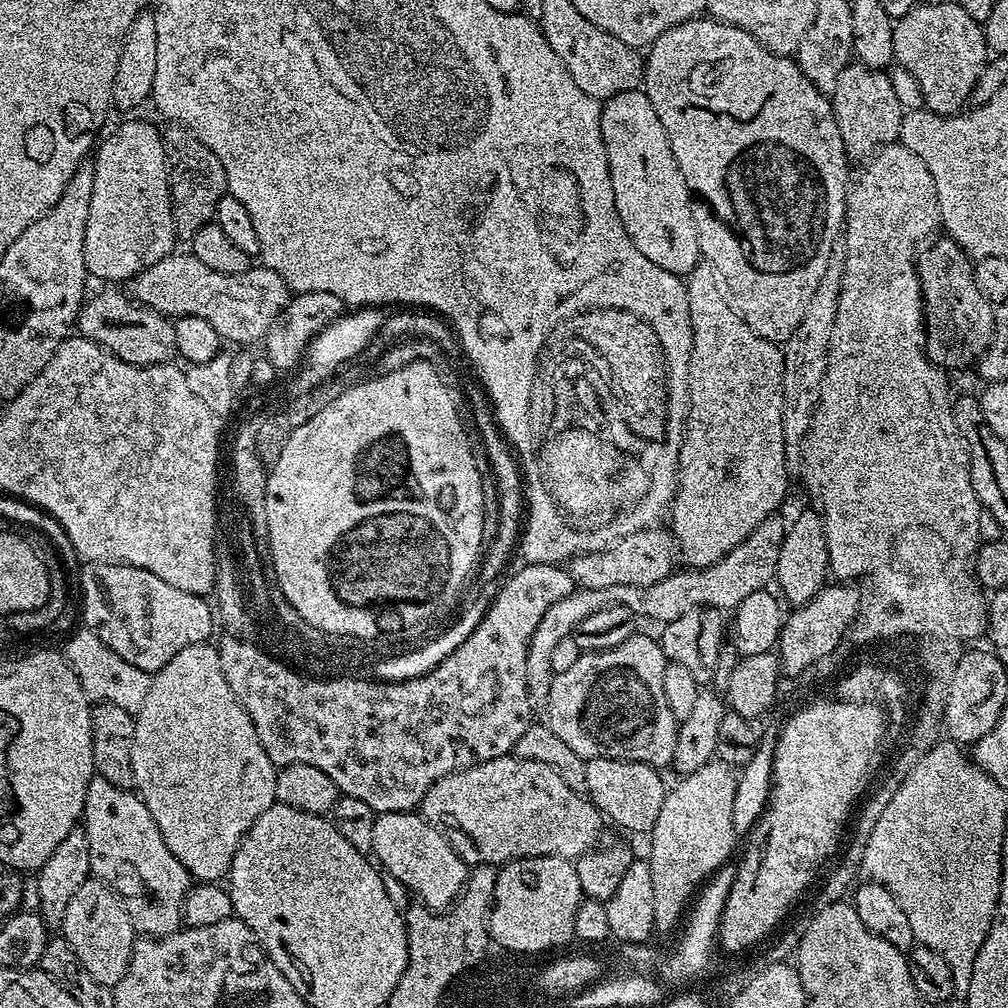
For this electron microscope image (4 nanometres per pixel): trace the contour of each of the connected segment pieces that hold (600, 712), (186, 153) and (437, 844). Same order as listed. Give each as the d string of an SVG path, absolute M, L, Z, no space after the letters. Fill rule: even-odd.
M634 634L626 638L626 642L613 648L585 651L578 658L578 662L570 666L570 670L562 670L553 675L550 690L546 694L548 700L546 723L550 730L554 730L554 734L558 734L558 738L562 738L572 756L573 754L581 756L581 761L587 762L596 757L608 758L608 755L612 755L612 758L651 764L657 770L663 769L663 764L668 766L673 763L672 755L675 752L680 725L670 710L666 694L662 690L662 678L670 661L664 656L659 639L652 637L651 640L648 636L640 635ZM588 708L596 712L597 718L600 719L596 724L596 733L592 733L592 728L584 717Z
M177 127L163 131L164 157L168 163L168 189L172 195L172 217L176 227L176 235L181 241L190 242L202 226L213 223L216 219L218 202L228 192L226 170L222 170L222 162L218 162L218 154L207 148L198 137L189 135L188 140L182 136Z
M415 811L379 813L374 822L371 855L378 864L380 859L379 867L389 877L392 875L402 887L409 888L404 890L411 893L425 908L444 910L463 892L470 868L468 864L464 865L463 858L452 849L451 842L444 837L447 835L441 829L429 823L423 815L416 815L420 814Z

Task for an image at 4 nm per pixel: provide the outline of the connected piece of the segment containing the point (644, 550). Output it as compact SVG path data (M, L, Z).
M640 530L628 535L624 544L604 552L588 552L573 559L574 579L580 588L606 589L620 585L654 585L671 575L678 558L675 537L667 530Z

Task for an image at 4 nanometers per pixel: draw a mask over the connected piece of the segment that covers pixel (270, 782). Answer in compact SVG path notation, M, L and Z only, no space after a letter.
M205 642L203 644L195 644L194 646L190 646L186 650L182 650L182 654L174 654L174 658L172 659L172 664L175 665L176 668L176 684L172 684L172 664L167 664L166 666L162 666L162 670L155 675L152 676L152 685L150 686L150 694L146 694L146 702L142 702L142 706L140 707L140 711L135 713L136 717L136 729L134 730L134 742L132 743L132 769L134 770L134 778L136 779L134 788L138 793L141 800L144 801L144 804L150 810L150 814L154 818L154 822L156 824L240 824L240 820L248 820L248 828L250 826L254 826L254 822L260 817L260 815L265 812L269 808L269 806L276 803L276 795L274 794L274 782L276 781L276 774L278 771L277 765L273 764L271 758L266 754L266 750L262 750L262 744L260 739L258 738L256 731L252 726L252 720L249 719L246 714L246 710L244 709L242 704L239 704L236 700L236 695L232 693L230 690L230 686L226 682L226 678L224 677L224 671L222 670L222 666L220 665L220 654L219 651L215 647L211 648L211 643Z

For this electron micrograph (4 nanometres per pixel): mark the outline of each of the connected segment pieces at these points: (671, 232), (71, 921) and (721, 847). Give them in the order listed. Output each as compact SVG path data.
M642 90L608 96L603 104L598 112L602 142L606 146L610 182L614 186L614 202L622 218L622 226L626 226L634 246L638 246L638 250L642 250L642 254L646 254L654 266L662 266L662 270L670 270L675 276L687 277L701 263L702 257L692 217L692 197L686 186L686 178L682 178L682 170L678 170L674 150L670 150L666 130L662 130L662 122L658 122L658 114Z
M90 878L78 886L66 909L62 938L70 942L72 952L76 955L75 963L86 969L94 982L114 986L126 974L128 963L132 961L132 932L134 921L131 911L104 881Z
M720 758L711 759L708 764L685 775L676 789L669 791L662 802L662 810L658 810L658 819L650 833L652 839L652 856L648 858L651 866L651 877L654 889L654 922L655 931L672 932L681 926L686 916L690 901L697 895L700 883L703 882L720 863L732 852L732 847L738 841L731 818L734 805L734 794L737 773L730 765L723 764Z

